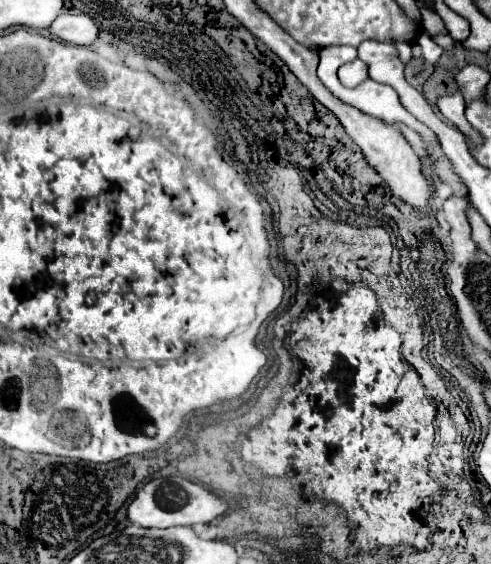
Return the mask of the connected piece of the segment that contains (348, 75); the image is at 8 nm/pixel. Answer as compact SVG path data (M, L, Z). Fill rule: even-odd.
M362 60L348 62L348 64L344 64L344 66L338 68L338 78L340 78L340 82L342 82L346 88L354 88L354 86L358 86L364 78L368 78L366 64L364 64Z

